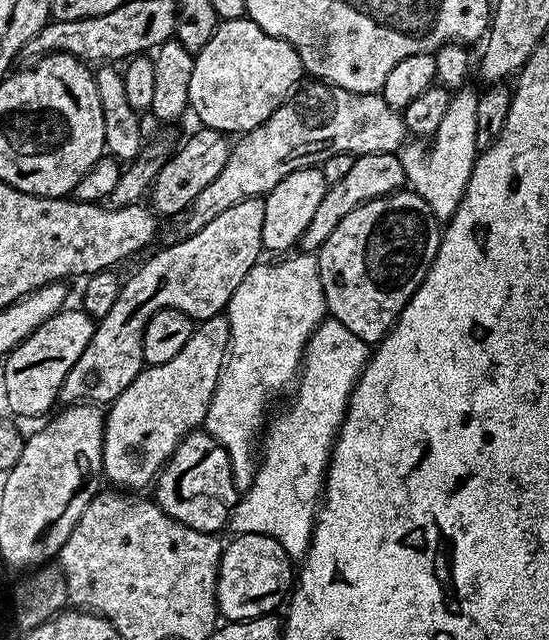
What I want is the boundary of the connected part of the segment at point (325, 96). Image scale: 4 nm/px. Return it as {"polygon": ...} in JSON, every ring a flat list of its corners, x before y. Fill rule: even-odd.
{"polygon":[[308,80,299,87,282,105,273,112,258,128,250,128,245,134,239,135,232,142,232,151,222,167,222,172,194,196,194,200,180,214,171,215,168,226,169,243,181,242,194,232,202,232,210,220,215,220,226,208,234,208,247,198,258,198,270,193,274,184,279,184,283,178,290,176,290,172,301,170,307,166,324,163,332,154,373,154,374,152,397,153,405,145,406,131,404,116,401,111,386,104,383,93,355,94,341,86,331,86,329,82]]}

